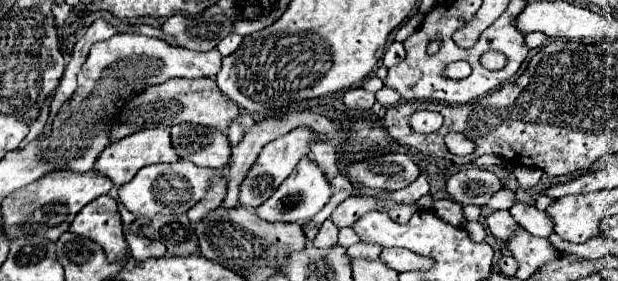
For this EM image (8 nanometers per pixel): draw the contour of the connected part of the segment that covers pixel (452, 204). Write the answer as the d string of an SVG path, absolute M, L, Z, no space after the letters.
M439 199L439 201L433 203L433 209L443 221L447 221L455 227L465 227L467 225L467 221L463 217L463 207L453 199Z

